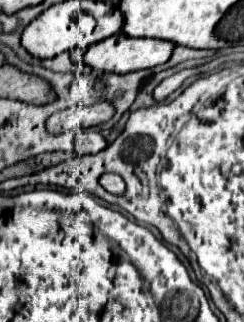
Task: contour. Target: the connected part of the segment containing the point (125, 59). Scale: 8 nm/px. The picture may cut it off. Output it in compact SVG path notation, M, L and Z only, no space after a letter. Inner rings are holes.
M113 34L105 40L101 40L99 44L89 46L87 50L75 50L75 58L77 62L103 70L103 72L115 72L115 74L127 74L127 72L135 72L135 70L143 70L143 68L155 68L165 64L171 54L175 50L175 44L169 40L137 40L131 36L121 36L121 34Z

